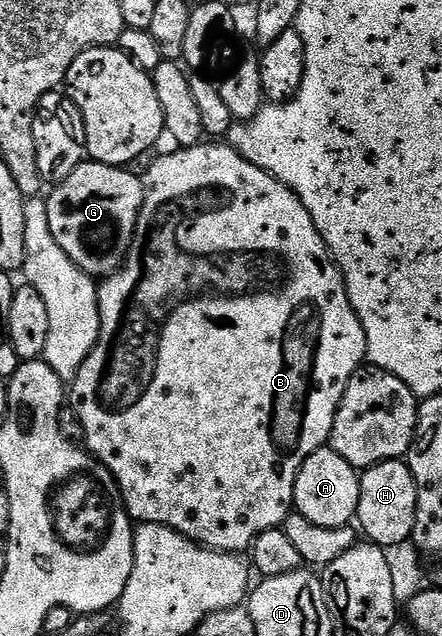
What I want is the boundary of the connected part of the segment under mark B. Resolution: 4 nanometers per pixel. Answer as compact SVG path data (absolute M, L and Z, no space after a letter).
M203 143L193 145L187 149L181 147L173 150L175 153L166 153L150 169L150 181L148 177L148 188L146 197L142 201L142 210L138 216L138 229L134 233L134 241L130 245L130 251L126 254L126 263L116 272L111 273L97 286L99 303L99 337L98 342L91 349L91 353L84 359L79 373L75 375L72 384L68 389L68 405L74 408L74 413L78 416L78 421L82 424L82 433L86 436L84 445L89 452L93 453L94 458L104 467L108 467L110 474L118 481L118 489L122 493L122 498L126 504L126 509L135 522L145 523L147 525L163 525L169 529L175 529L177 533L183 533L190 537L199 545L204 545L208 549L218 549L222 553L242 553L249 550L264 531L277 529L285 526L286 517L294 509L294 484L296 475L300 467L305 463L306 457L312 455L315 451L323 448L330 440L332 423L336 419L338 405L342 402L344 391L352 379L352 375L358 369L363 368L366 356L366 336L364 327L348 299L346 284L342 278L342 272L338 270L338 264L335 263L326 248L326 241L316 231L312 223L312 215L300 203L300 199L288 188L282 181L276 180L272 175L268 175L260 167L248 163L235 149L230 148L226 143Z

